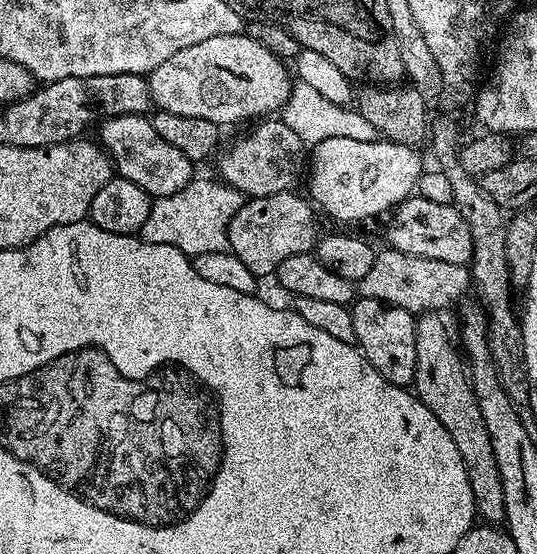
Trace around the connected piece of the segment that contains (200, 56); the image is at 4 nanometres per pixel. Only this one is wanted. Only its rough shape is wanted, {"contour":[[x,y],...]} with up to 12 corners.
{"contour":[[249,33],[150,71],[150,100],[226,128],[281,111],[286,66]]}

